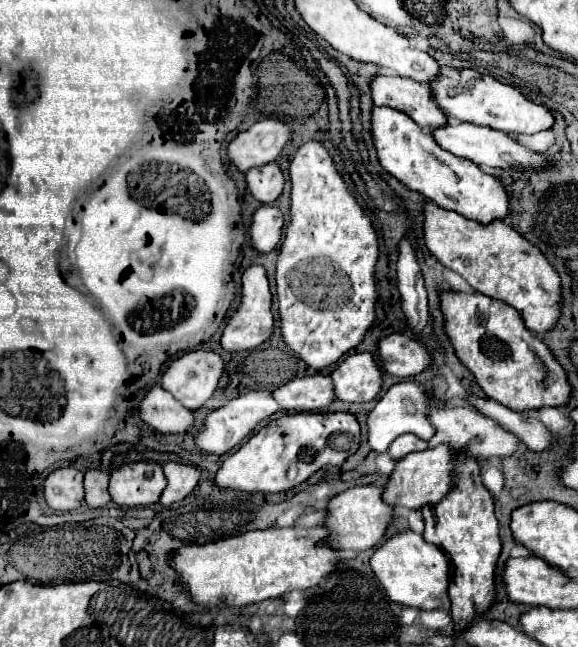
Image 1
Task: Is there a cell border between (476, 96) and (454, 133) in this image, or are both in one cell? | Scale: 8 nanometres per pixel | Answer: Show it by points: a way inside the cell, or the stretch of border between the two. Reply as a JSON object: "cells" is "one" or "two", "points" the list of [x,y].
{"cells":"two","points":[[447,122],[468,122],[473,123],[474,125],[483,125],[484,127],[491,127],[496,131],[503,131],[504,133],[513,135]]}

